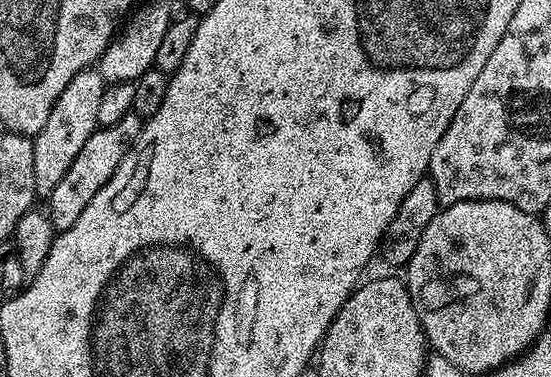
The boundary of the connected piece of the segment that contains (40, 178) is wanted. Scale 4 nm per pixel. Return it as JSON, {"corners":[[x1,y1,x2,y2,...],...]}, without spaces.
{"corners":[[90,68,79,72,67,88,55,100,55,108,51,108,51,116,47,116,47,124,39,133,32,135,33,147,35,148,35,188,38,195,47,196,63,180,67,168,79,156,83,144,99,128,99,104,103,100,103,92,107,83,100,69]]}

